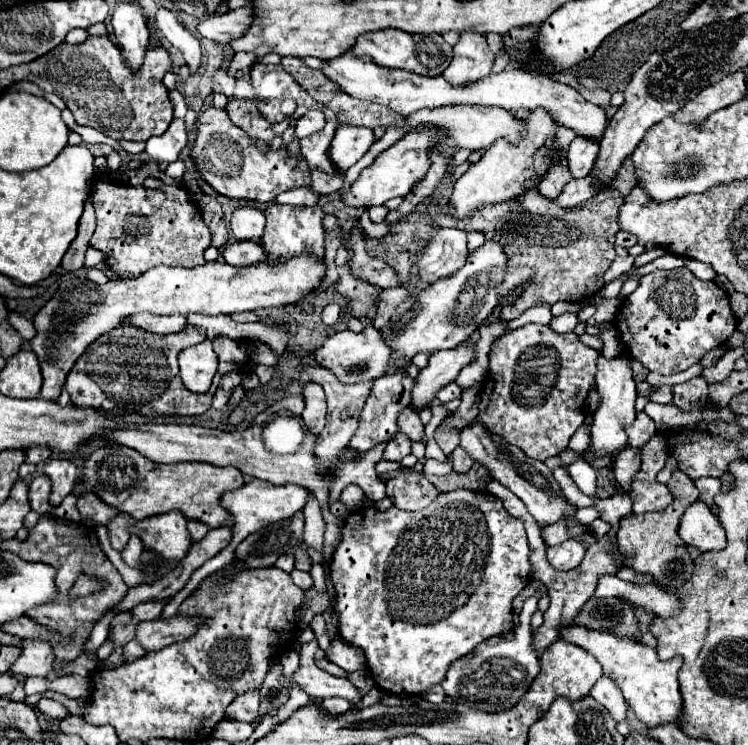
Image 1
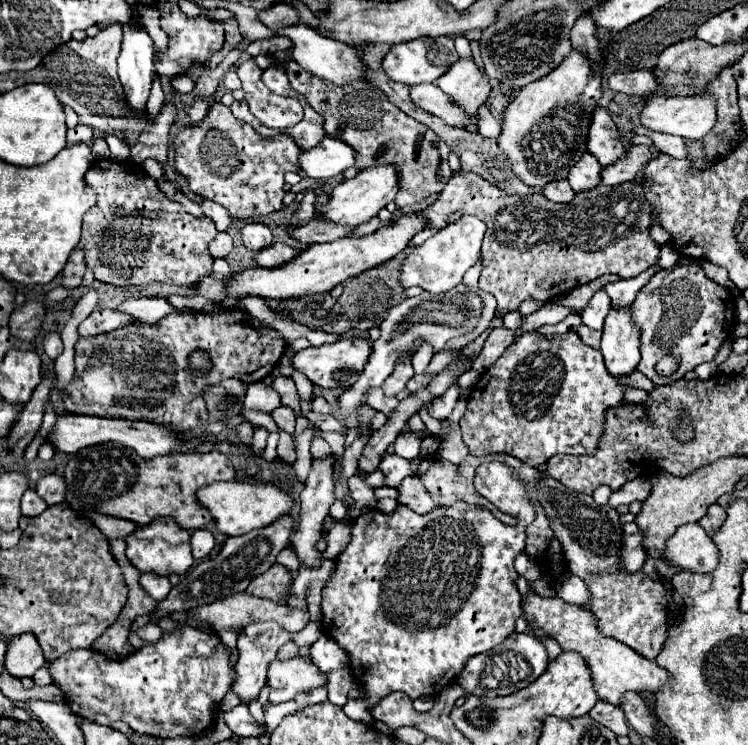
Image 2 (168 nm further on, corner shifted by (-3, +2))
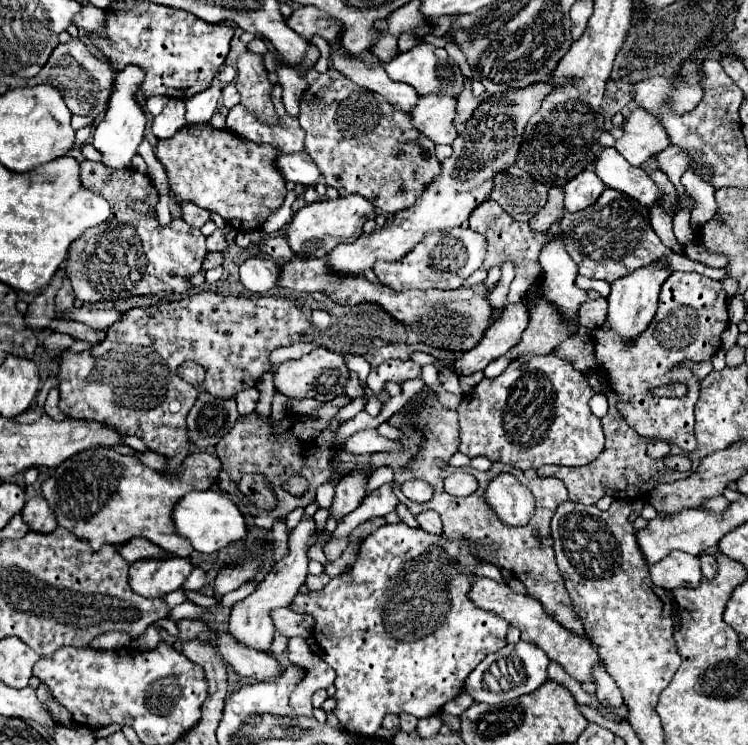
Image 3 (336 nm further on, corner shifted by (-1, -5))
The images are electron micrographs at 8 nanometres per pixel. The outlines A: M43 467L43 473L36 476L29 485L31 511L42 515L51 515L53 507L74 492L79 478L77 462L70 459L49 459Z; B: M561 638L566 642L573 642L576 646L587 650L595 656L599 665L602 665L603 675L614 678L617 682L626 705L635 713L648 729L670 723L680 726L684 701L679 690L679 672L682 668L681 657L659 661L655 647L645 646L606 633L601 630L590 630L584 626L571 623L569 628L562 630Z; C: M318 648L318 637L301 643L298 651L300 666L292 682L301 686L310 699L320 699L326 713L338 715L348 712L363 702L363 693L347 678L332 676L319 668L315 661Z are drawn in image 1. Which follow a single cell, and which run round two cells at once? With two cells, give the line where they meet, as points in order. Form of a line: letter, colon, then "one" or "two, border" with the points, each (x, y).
A: two, border (44, 474), (50, 480), (49, 502), (53, 506)
B: one
C: two, border (321, 701), (325, 697), (337, 696), (344, 698), (353, 707)

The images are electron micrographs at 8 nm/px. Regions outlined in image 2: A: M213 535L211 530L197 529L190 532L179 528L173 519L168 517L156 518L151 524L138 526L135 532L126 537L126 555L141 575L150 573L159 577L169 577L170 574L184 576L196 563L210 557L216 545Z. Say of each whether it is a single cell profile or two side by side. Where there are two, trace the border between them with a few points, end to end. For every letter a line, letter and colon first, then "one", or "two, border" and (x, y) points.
A: two, border (190, 532), (191, 555), (196, 562)

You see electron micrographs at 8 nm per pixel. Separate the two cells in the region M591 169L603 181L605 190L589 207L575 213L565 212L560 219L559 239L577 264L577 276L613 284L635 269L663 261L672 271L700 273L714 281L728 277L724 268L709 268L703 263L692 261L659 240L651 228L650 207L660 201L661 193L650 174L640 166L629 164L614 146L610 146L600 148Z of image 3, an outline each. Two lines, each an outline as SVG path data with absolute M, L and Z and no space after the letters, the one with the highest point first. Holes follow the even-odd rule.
M614 146L600 148L591 169L603 181L605 188L629 195L645 207L653 207L661 199L659 188L650 174L640 166L629 164Z
M605 188L595 203L582 211L565 212L560 219L560 229L559 239L577 264L577 276L613 284L635 269L663 261L672 271L700 273L714 281L728 277L724 268L709 268L666 247L651 228L650 208L616 189Z

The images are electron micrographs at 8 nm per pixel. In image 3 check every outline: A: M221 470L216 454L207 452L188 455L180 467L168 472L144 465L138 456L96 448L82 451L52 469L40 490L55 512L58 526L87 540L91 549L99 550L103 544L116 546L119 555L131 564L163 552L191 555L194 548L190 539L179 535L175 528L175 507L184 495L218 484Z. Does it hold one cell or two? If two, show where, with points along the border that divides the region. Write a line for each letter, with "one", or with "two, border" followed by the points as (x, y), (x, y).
A: two, border (116, 546), (134, 536), (143, 536), (163, 551)

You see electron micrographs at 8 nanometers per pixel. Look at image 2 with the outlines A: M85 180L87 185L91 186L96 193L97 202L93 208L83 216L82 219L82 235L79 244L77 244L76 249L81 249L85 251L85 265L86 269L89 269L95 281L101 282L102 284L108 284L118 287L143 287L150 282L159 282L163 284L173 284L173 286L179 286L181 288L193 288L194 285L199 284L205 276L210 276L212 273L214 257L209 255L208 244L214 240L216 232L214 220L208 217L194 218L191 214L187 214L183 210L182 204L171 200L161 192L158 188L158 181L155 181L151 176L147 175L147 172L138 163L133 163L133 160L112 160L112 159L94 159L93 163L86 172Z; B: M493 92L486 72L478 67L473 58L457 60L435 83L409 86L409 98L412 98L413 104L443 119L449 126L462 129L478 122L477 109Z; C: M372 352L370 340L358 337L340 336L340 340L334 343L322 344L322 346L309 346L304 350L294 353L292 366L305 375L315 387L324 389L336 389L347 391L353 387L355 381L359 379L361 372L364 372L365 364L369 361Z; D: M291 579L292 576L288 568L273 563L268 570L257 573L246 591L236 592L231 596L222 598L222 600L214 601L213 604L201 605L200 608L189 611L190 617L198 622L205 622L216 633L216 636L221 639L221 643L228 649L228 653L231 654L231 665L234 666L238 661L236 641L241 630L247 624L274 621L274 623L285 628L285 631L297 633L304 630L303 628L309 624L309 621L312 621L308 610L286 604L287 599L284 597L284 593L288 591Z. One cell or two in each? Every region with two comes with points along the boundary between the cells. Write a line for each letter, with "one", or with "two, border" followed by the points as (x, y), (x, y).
A: one
B: two, border (435, 83), (467, 115), (477, 117)
C: one
D: two, border (246, 591), (250, 594), (285, 604)

